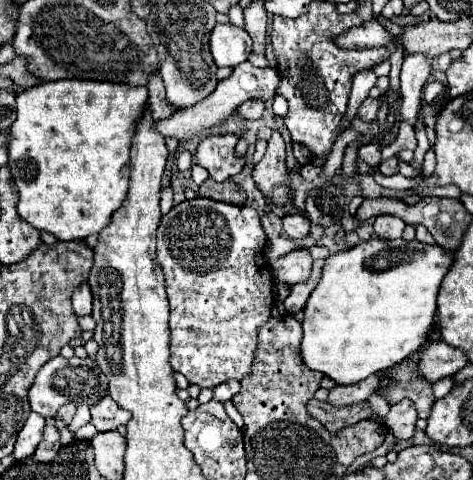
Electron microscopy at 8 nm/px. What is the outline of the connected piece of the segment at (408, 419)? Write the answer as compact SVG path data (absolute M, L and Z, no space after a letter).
M408 399L396 403L390 407L390 413L384 419L384 425L388 427L388 431L398 437L398 439L410 439L414 435L414 423L416 423L418 415L414 409L414 403L410 403Z

